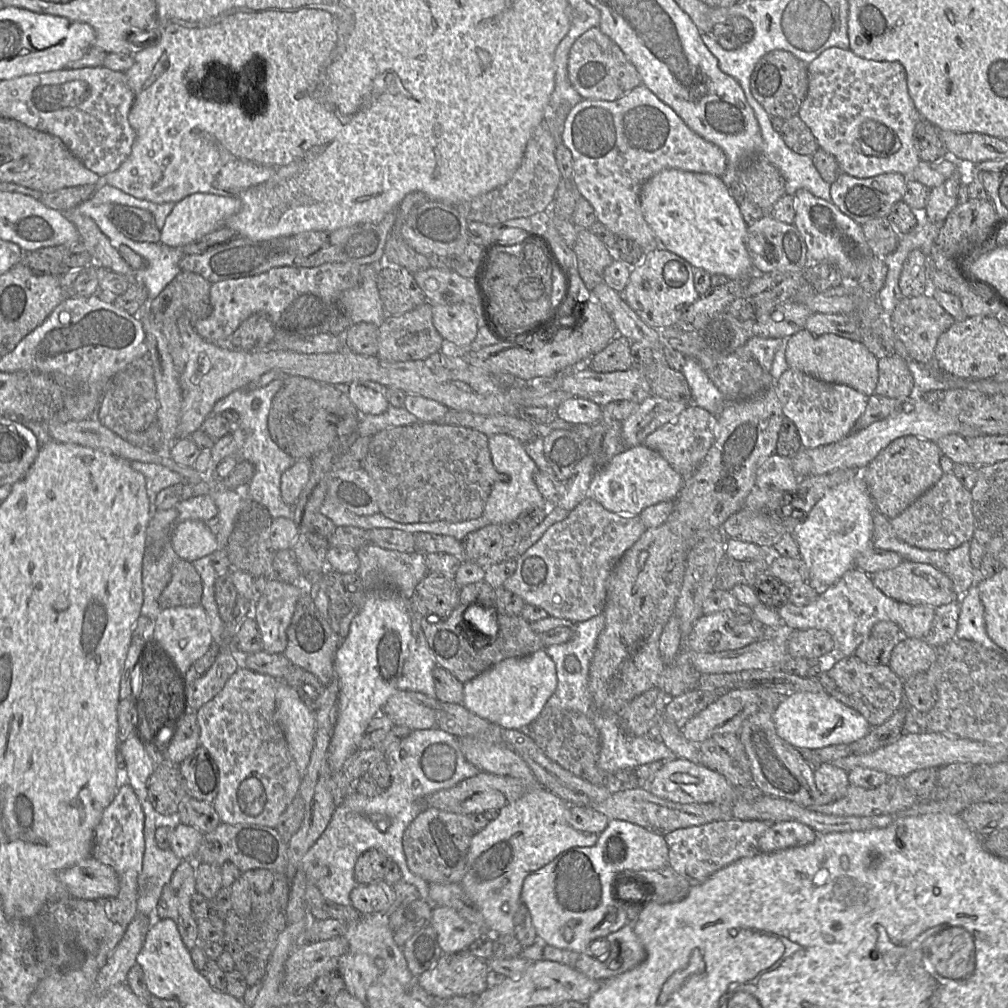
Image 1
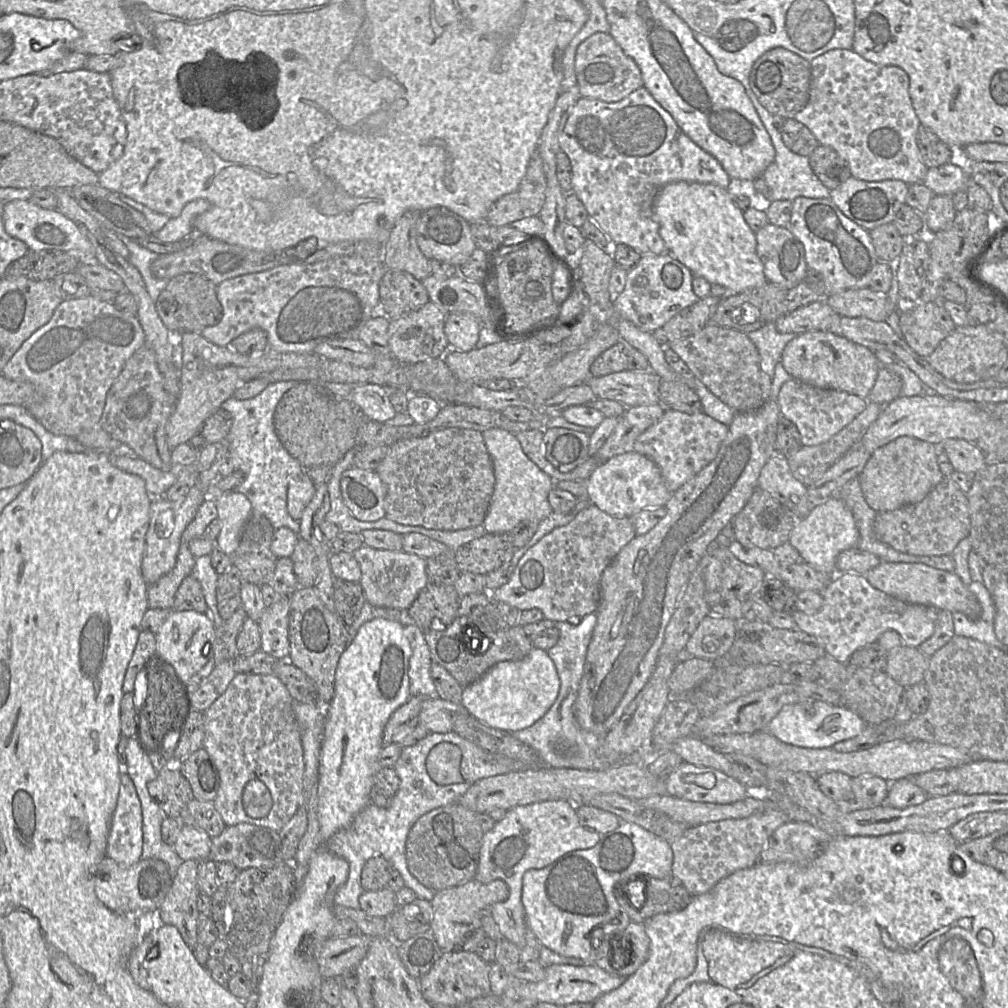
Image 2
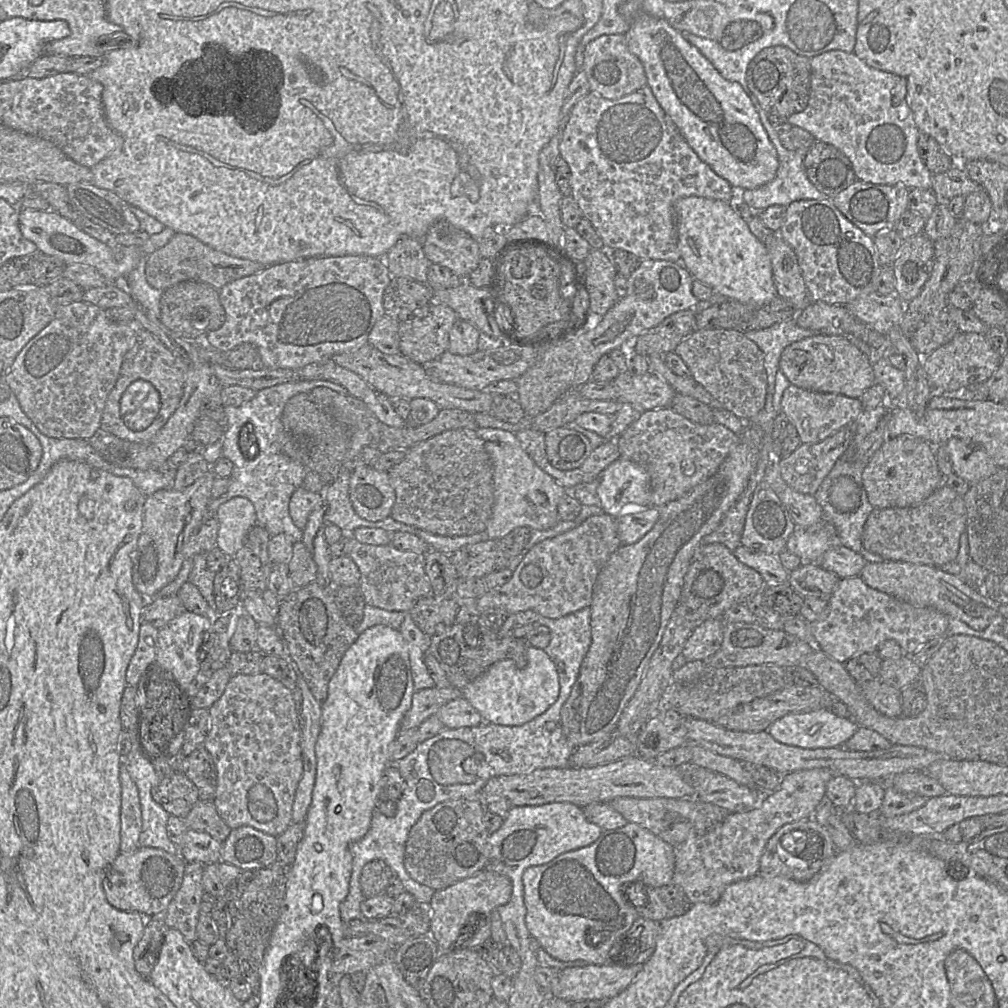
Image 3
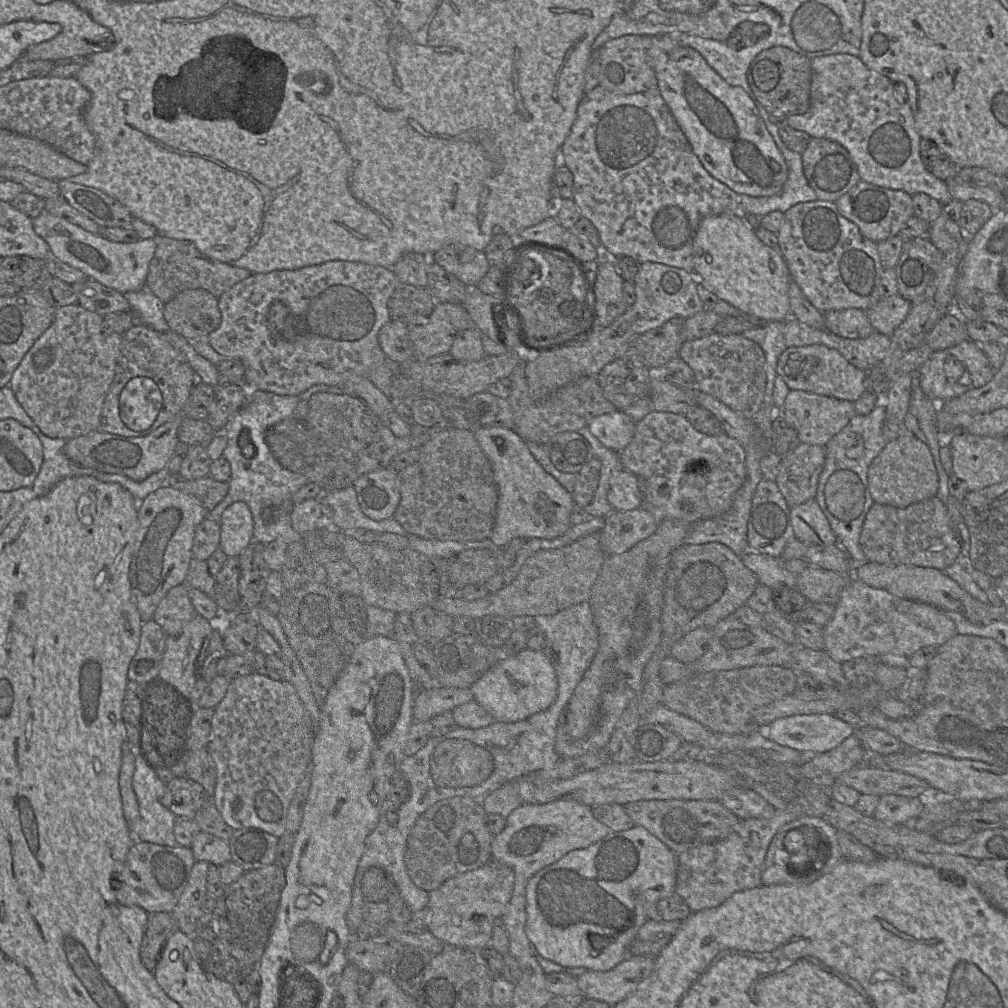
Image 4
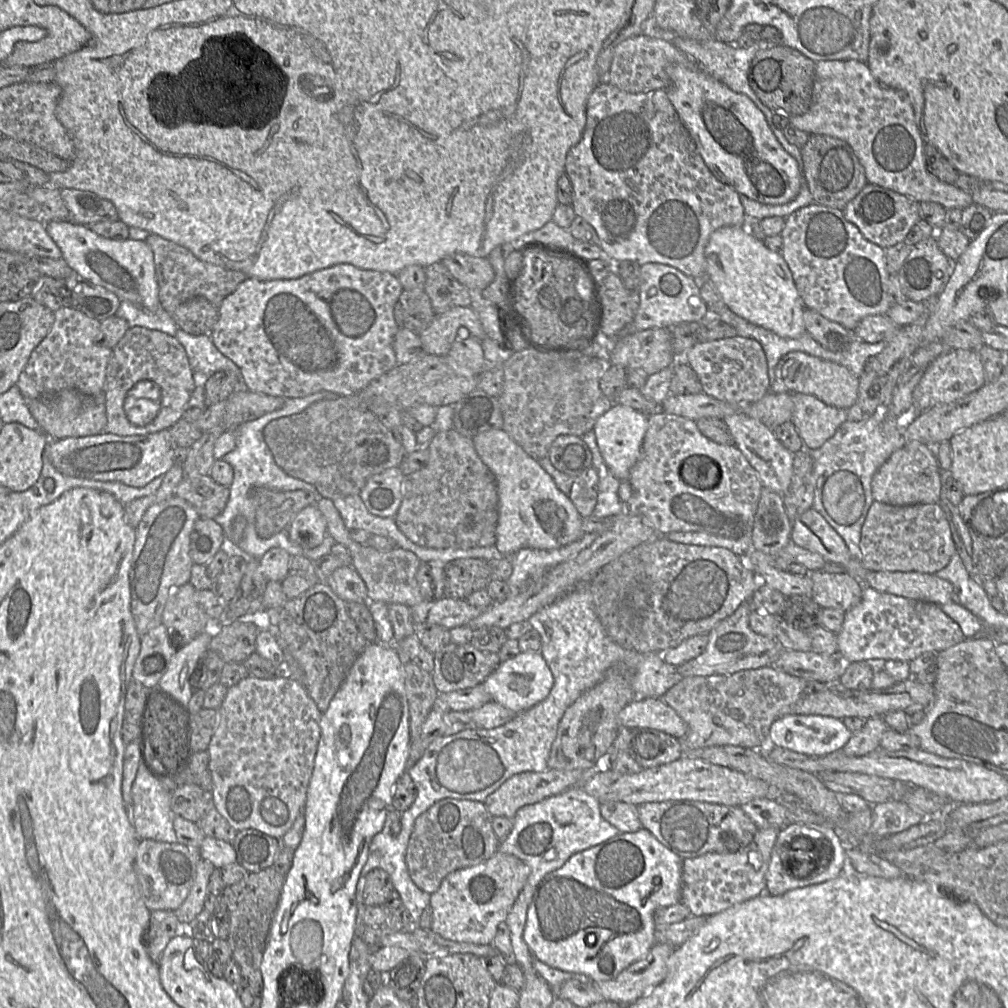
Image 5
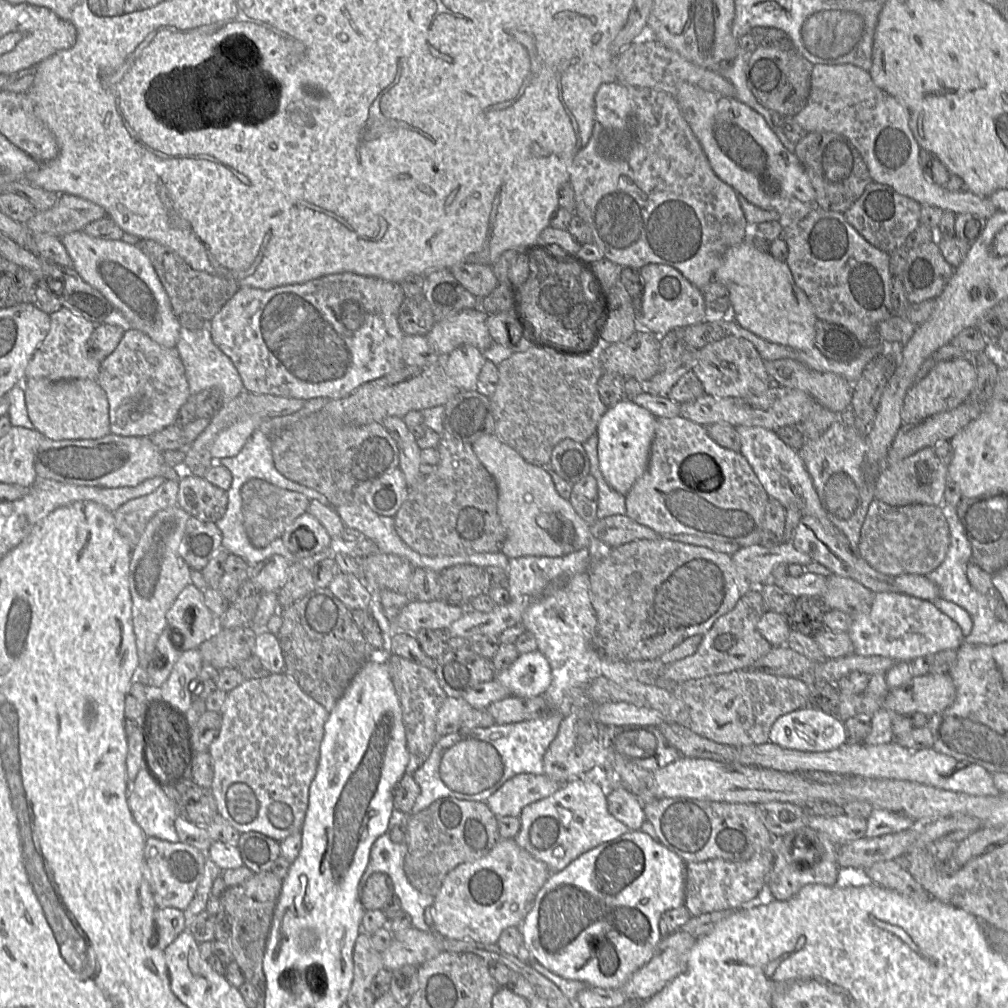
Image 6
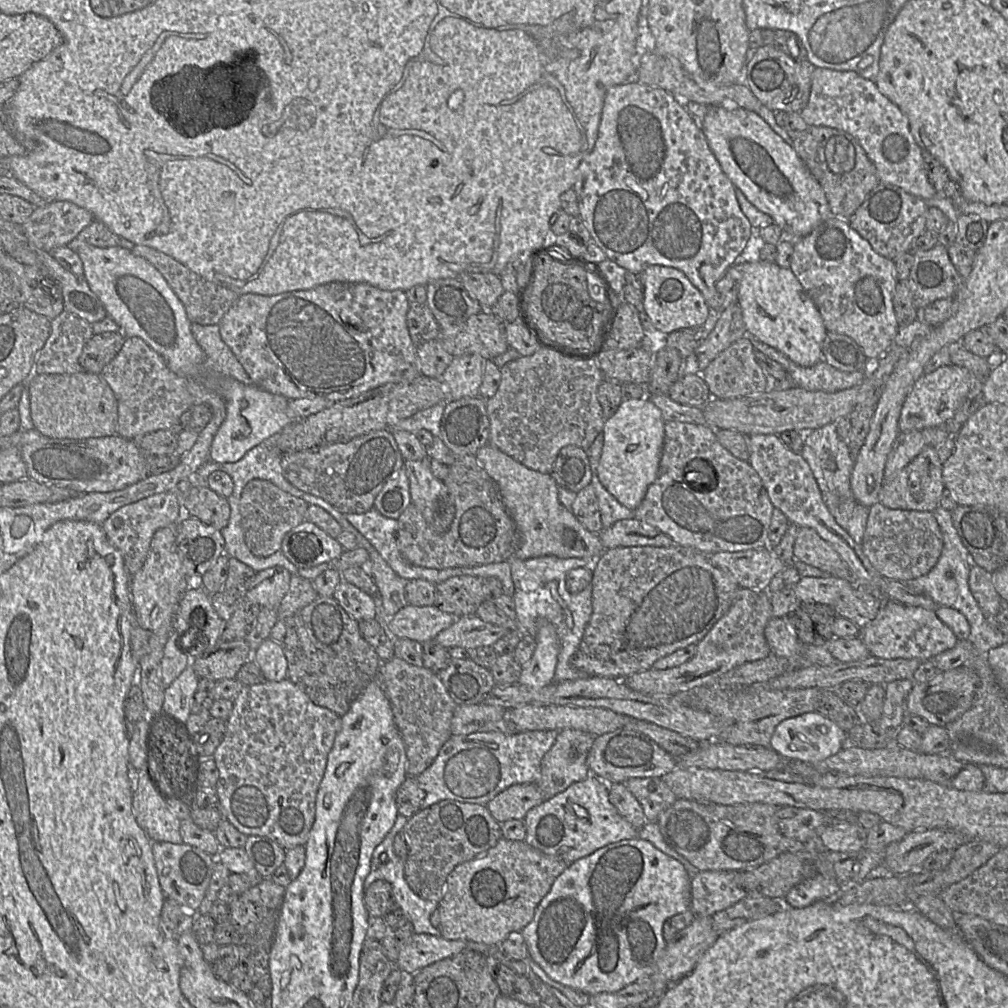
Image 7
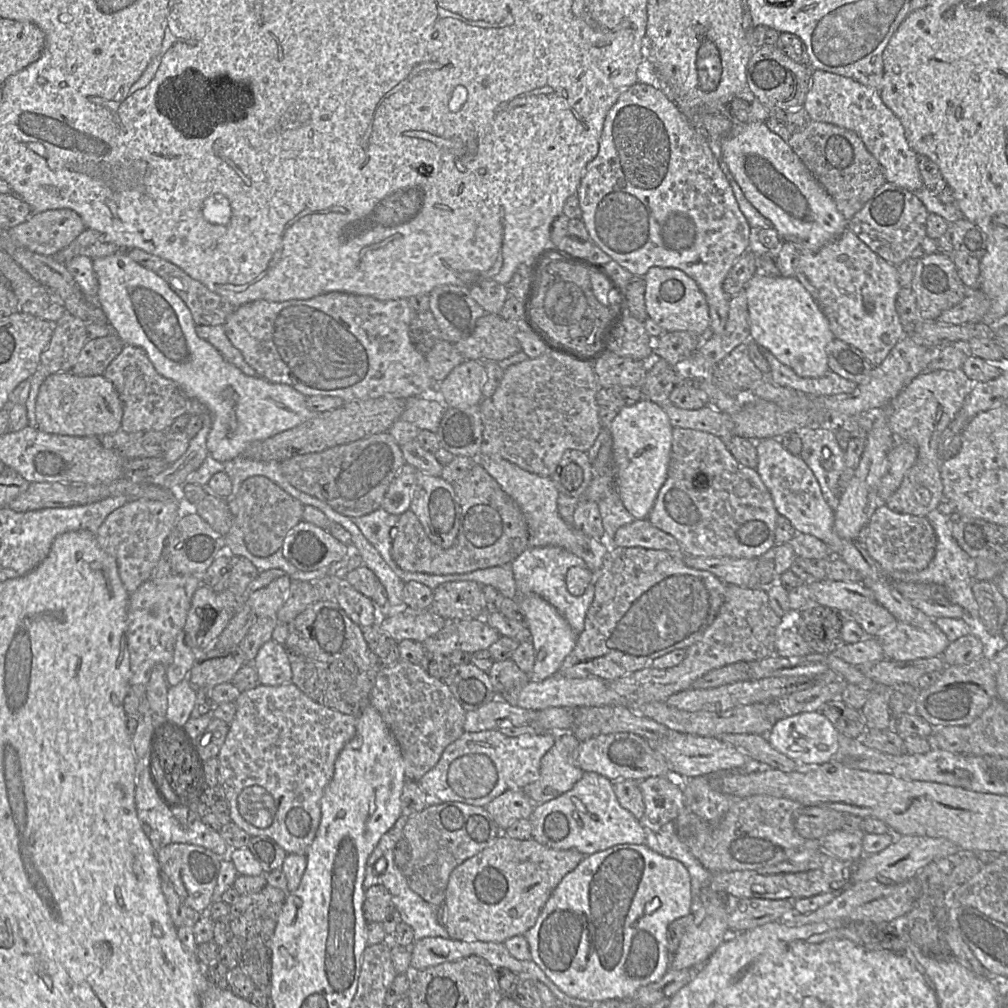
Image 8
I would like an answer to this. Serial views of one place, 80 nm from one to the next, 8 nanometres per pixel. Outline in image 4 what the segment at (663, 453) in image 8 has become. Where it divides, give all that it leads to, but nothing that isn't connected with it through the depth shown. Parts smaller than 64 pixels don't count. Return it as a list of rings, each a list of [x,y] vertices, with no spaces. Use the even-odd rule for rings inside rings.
[[[615,410],[593,418],[587,428],[605,447],[620,453],[632,441],[636,424],[624,411]]]

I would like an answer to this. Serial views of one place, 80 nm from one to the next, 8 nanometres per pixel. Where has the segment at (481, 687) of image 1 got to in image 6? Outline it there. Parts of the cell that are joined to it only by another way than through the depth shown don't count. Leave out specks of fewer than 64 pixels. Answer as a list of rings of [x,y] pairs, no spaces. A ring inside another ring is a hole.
[[[535,650],[520,654],[506,670],[496,673],[495,679],[510,695],[520,698],[538,697],[546,692],[552,681],[552,671],[546,657]]]

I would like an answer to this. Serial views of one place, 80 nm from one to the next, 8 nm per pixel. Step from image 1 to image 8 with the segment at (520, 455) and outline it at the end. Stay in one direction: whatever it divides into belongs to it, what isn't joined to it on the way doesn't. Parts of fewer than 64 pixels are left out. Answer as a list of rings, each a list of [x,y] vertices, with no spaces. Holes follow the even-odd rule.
[[[479,454],[475,460],[520,507],[527,522],[529,547],[561,547],[583,559],[593,573],[601,568],[609,551],[608,544],[605,540],[596,540],[586,535],[561,518],[558,512],[559,492],[551,477],[528,472],[499,457]]]

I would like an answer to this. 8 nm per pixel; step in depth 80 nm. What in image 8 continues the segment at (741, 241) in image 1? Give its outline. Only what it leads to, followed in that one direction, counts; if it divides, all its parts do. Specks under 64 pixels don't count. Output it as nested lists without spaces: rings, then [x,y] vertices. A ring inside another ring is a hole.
[[[756,273],[745,285],[750,339],[770,351],[779,362],[803,378],[820,378],[829,370],[826,347],[835,338],[829,322],[818,305],[796,277],[768,277]]]

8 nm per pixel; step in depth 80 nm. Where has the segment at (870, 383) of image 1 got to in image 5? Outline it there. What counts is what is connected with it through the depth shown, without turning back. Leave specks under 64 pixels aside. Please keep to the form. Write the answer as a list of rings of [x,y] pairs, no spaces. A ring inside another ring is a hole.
[[[790,352],[775,367],[775,377],[790,393],[812,395],[837,408],[848,409],[857,402],[859,378],[838,363],[811,356],[804,352]]]

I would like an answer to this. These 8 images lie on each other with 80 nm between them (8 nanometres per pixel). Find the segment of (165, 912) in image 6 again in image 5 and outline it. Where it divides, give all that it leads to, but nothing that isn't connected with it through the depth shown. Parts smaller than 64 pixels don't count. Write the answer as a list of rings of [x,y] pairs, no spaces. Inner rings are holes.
[[[151,911],[145,934],[145,947],[151,960],[159,962],[169,941],[184,928],[174,911]]]

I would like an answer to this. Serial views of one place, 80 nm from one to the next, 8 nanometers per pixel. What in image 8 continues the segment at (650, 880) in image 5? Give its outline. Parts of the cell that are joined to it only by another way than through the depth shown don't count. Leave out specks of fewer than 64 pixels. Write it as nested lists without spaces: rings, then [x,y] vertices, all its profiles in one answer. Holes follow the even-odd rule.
[[[621,844],[585,856],[574,870],[563,877],[543,906],[535,925],[523,936],[529,945],[530,959],[566,995],[591,1003],[613,999],[630,999],[639,988],[659,981],[669,971],[671,956],[667,948],[667,928],[671,922],[691,912],[691,879],[682,863],[654,852],[646,844]]]

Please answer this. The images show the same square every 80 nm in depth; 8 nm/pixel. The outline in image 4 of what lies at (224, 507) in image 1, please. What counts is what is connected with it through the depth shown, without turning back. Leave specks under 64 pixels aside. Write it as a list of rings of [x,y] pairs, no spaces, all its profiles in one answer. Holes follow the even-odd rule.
[[[237,501],[223,511],[219,547],[227,557],[238,557],[253,540],[253,517],[245,502]]]

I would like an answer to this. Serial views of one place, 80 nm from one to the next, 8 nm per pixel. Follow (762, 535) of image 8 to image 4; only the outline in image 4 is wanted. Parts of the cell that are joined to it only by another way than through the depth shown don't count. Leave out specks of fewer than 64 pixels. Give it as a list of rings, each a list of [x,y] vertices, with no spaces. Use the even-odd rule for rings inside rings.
[[[652,411],[647,414],[636,424],[636,431],[632,441],[623,451],[618,453],[618,456],[622,467],[639,479],[641,492],[641,506],[639,508],[650,512],[658,523],[666,519],[675,519],[688,524],[694,524],[726,513],[731,507],[734,495],[742,486],[746,477],[745,448],[736,439],[731,438],[724,432],[715,436],[703,434],[697,431],[684,415],[671,412]]]

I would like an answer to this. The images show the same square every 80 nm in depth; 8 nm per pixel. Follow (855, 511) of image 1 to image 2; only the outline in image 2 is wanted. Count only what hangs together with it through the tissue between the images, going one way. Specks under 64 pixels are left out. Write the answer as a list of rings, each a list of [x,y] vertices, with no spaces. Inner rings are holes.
[[[837,496],[816,506],[805,518],[798,519],[788,539],[788,542],[798,551],[801,561],[831,577],[837,574],[836,560],[839,554],[856,547],[858,541],[859,531],[852,512]]]

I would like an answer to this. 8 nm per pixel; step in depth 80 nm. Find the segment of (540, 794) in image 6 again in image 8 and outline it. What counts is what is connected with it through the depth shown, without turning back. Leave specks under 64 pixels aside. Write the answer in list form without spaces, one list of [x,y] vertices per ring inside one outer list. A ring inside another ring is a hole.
[[[508,790],[492,800],[485,808],[500,830],[519,819],[529,819],[535,805],[524,790]]]

